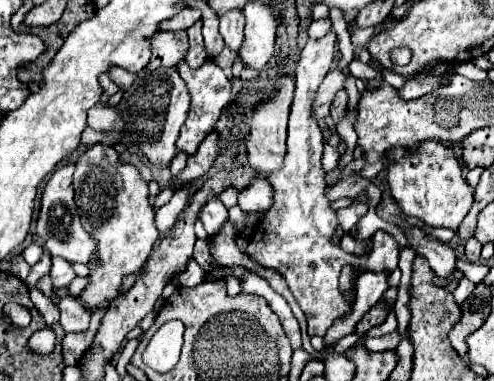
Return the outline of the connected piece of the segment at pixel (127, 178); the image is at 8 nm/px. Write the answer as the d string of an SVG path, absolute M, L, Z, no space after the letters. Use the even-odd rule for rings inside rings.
M95 144L77 160L73 186L81 224L97 240L97 256L87 264L91 272L89 286L79 294L81 306L93 312L105 300L111 302L121 294L127 274L137 274L145 266L159 232L153 224L155 208L149 204L147 182L141 180L135 166L121 164L119 154L111 146Z

